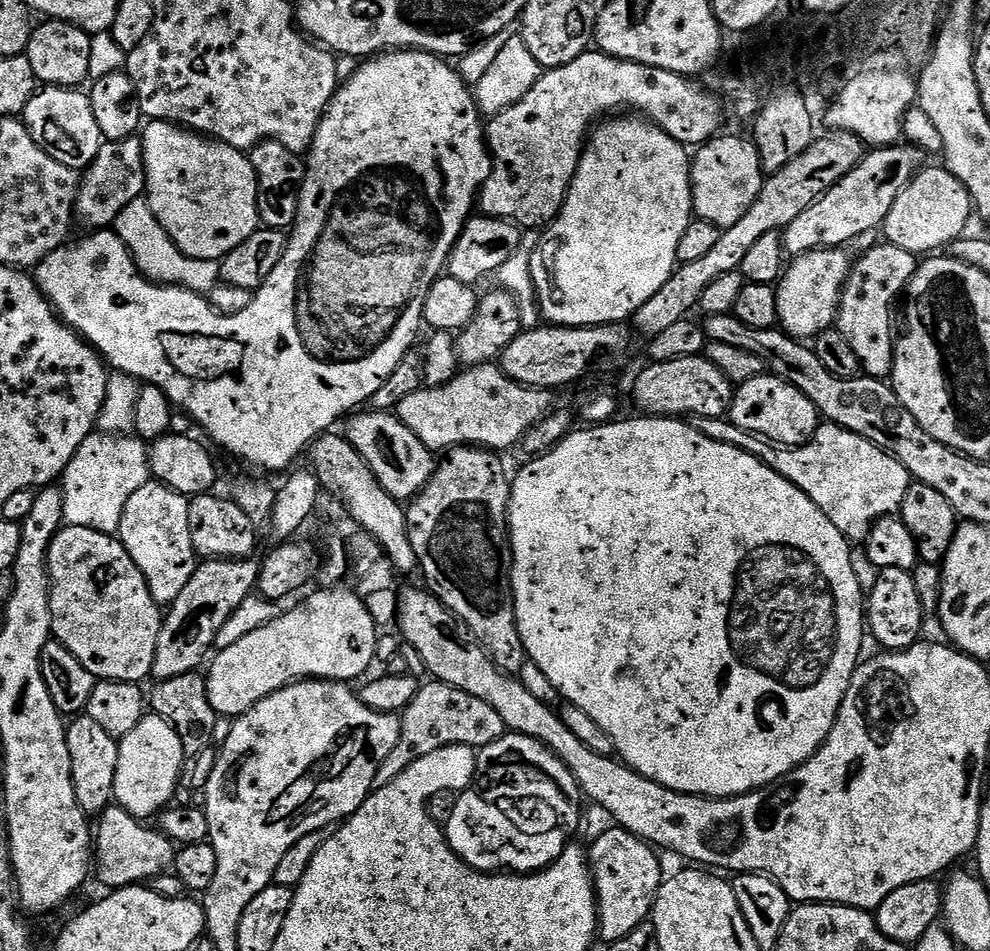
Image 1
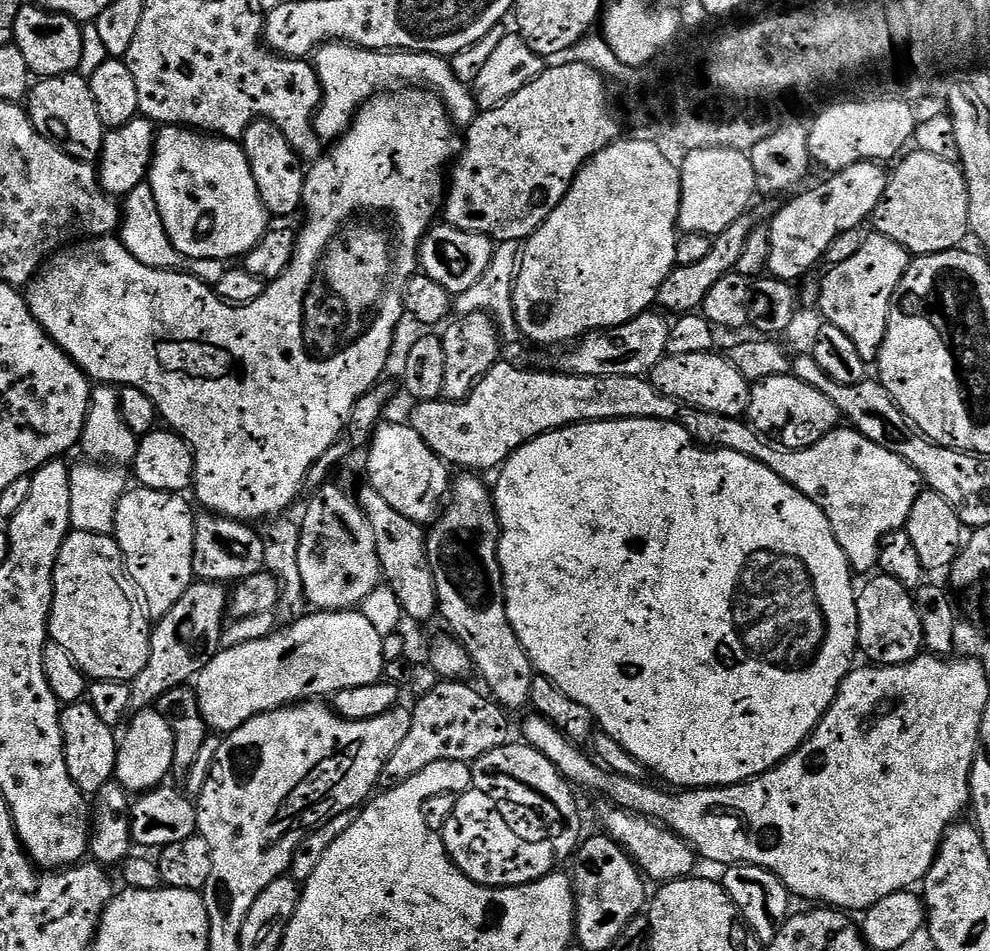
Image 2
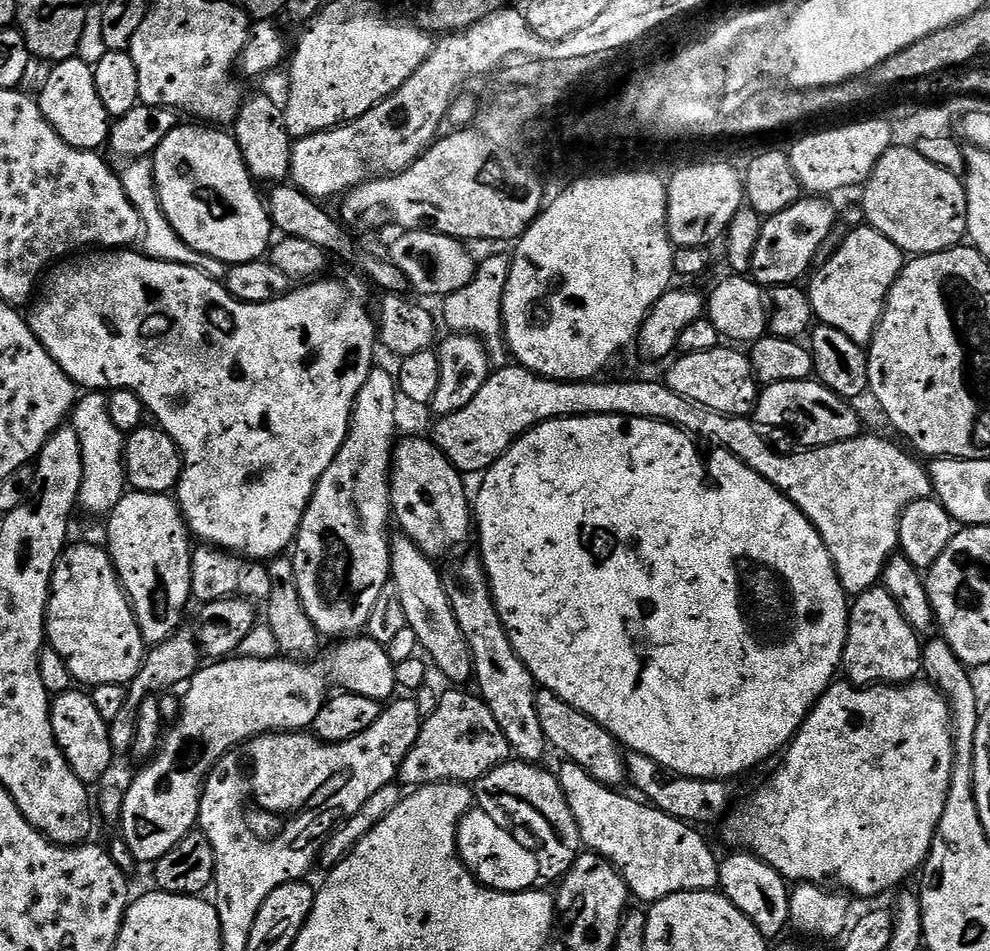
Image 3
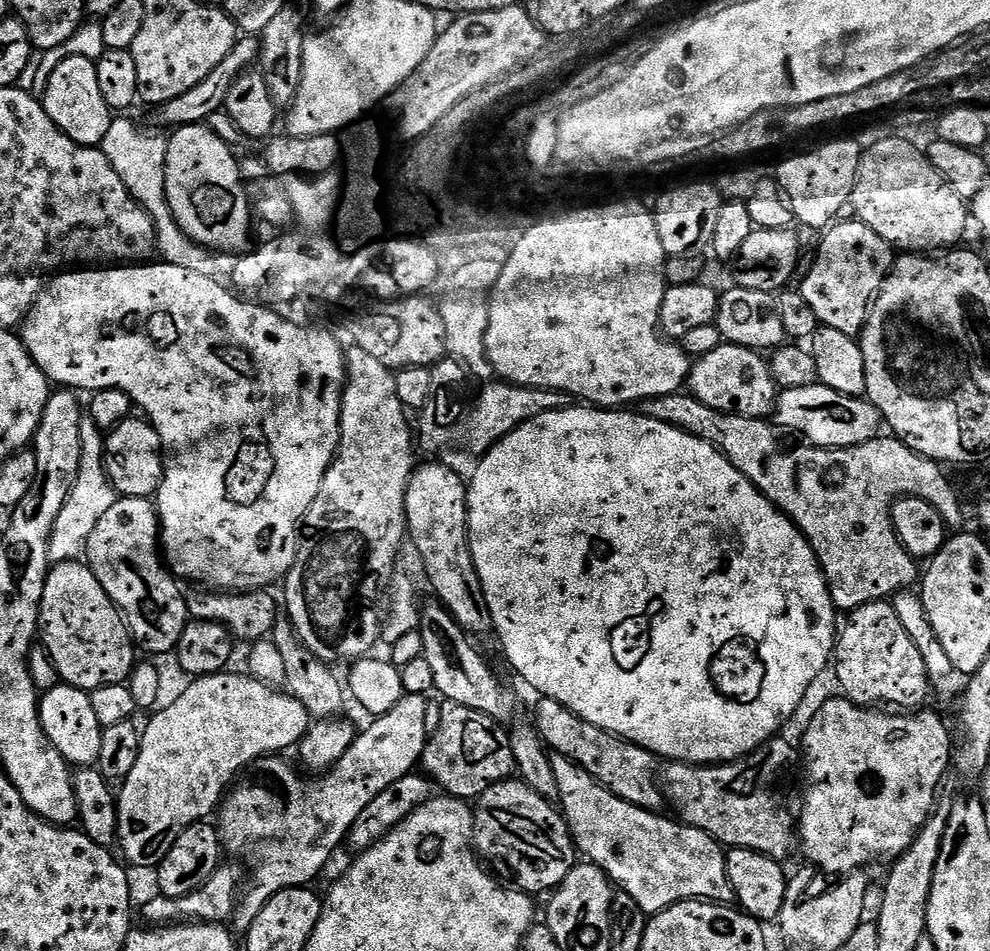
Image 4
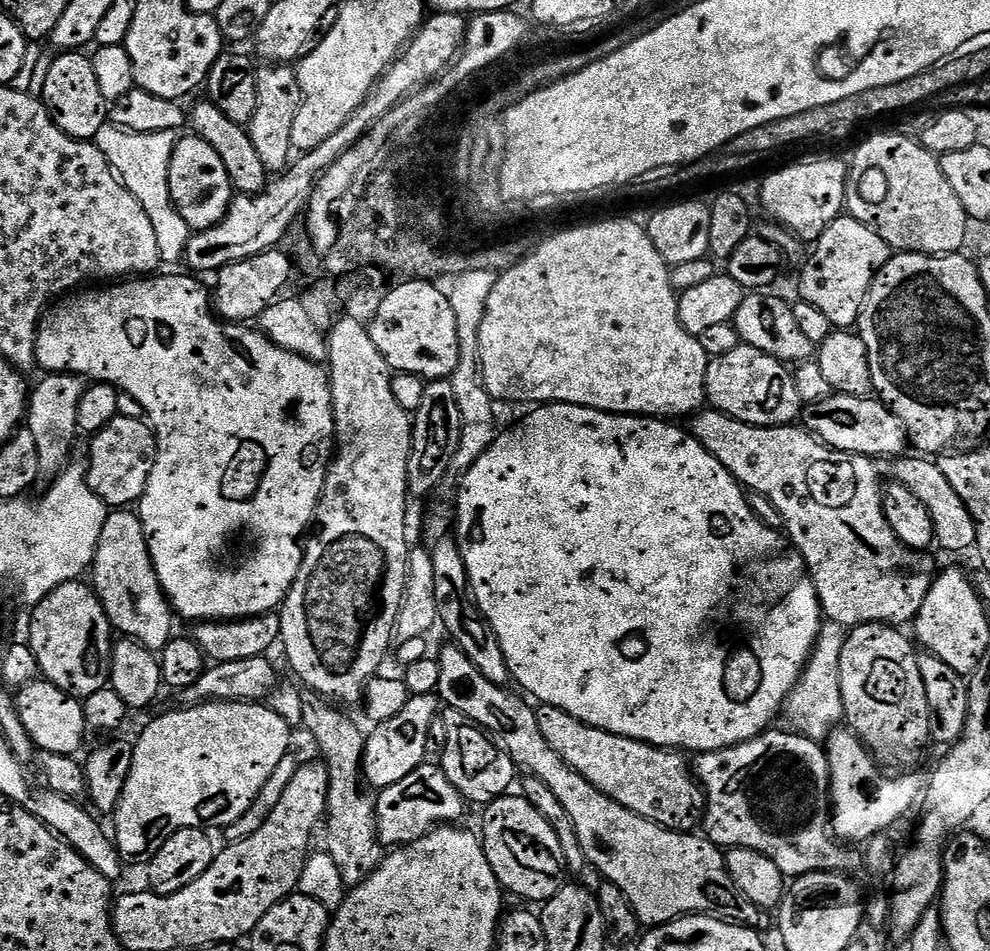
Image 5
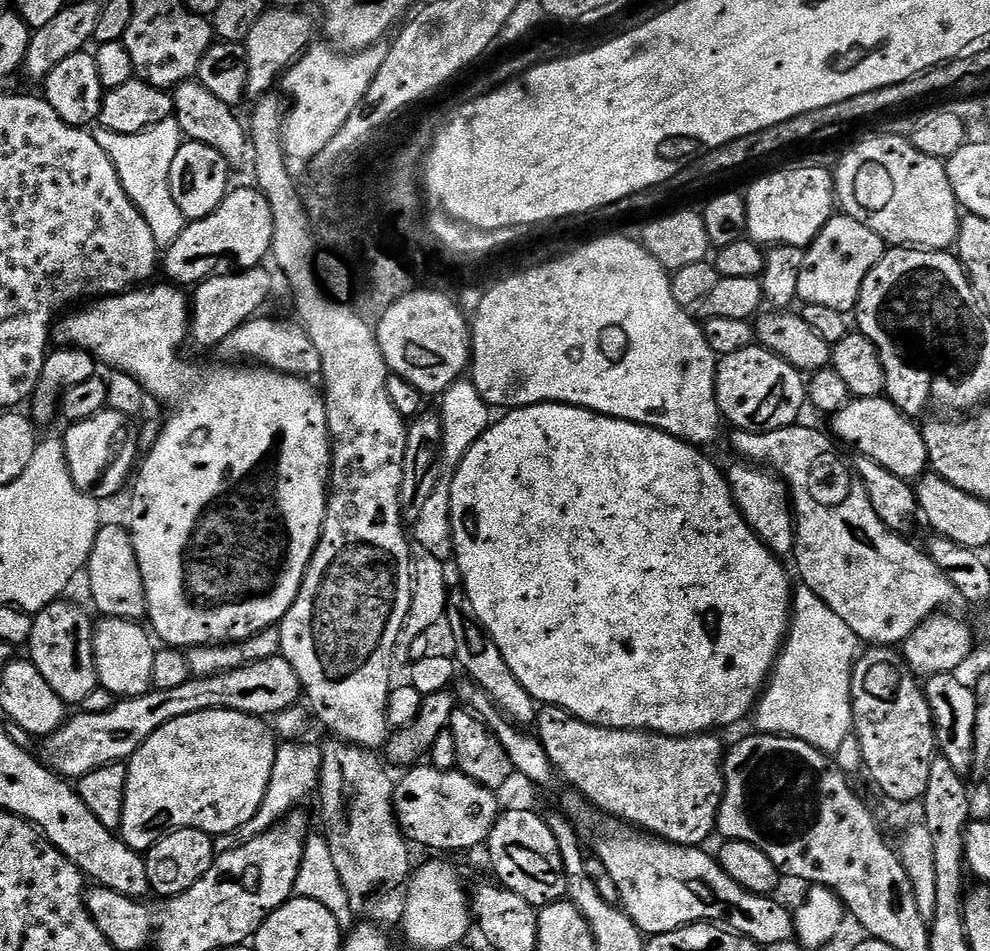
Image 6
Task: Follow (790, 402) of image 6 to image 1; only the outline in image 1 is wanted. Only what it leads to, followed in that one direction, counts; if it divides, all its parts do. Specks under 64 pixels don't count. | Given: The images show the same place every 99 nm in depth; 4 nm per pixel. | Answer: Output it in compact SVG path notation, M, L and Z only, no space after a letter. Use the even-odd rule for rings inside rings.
M703 355L678 358L674 362L649 363L647 367L637 374L636 381L632 384L632 400L641 408L641 413L665 418L688 418L688 415L697 418L727 417L734 386L722 374L722 370L718 370L718 366L711 364Z

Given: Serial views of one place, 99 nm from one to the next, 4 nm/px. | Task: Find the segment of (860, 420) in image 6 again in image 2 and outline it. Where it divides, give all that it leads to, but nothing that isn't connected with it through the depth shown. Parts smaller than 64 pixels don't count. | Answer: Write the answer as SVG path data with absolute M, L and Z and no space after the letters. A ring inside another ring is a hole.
M794 374L766 378L752 384L752 397L746 413L747 424L761 436L779 442L785 449L814 446L826 438L826 434L836 431L841 420L840 411L834 402L830 402L830 398L826 398L826 394L814 390L814 386L802 382Z

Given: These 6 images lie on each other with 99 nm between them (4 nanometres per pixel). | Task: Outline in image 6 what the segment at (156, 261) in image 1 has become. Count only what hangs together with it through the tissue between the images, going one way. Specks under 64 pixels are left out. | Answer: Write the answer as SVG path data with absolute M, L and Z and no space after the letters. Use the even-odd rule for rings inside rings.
M171 118L136 134L115 133L100 126L94 135L98 146L102 146L110 162L114 162L114 170L118 170L118 178L130 202L134 202L142 218L146 218L146 226L150 226L154 242L161 249L169 248L186 225L182 210L178 210L178 202L174 202L174 194L170 190L170 166L174 166L174 158L182 143L179 122Z

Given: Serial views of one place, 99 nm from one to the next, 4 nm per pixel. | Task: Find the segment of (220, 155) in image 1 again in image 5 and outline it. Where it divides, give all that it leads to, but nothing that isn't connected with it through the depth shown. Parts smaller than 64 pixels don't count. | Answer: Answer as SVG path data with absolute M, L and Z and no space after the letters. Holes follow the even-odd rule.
M181 135L170 158L170 194L176 209L186 218L189 228L203 230L214 227L228 212L234 189L218 153L200 136Z

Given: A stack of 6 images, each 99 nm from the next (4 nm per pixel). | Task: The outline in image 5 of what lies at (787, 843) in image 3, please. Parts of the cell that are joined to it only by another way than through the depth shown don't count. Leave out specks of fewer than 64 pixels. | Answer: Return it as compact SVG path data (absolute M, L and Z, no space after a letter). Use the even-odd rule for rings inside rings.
M840 726L829 732L826 741L828 754L828 783L830 785L830 819L832 831L841 841L867 842L876 833L887 833L891 824L896 824L912 808L912 803L922 796L922 780L912 774L892 774L884 776L885 769L878 766L871 752L860 743L855 732Z

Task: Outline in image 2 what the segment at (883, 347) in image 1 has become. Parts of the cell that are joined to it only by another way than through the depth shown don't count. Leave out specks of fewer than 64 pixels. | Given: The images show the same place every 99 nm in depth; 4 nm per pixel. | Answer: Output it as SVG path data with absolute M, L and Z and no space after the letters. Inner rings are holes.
M879 234L871 235L861 242L857 252L850 253L841 264L834 265L820 284L820 312L824 315L823 319L829 324L838 326L838 330L842 330L842 334L846 334L850 342L854 342L858 354L862 354L865 364L869 366L875 365L880 359L892 299L910 263L910 253L902 246L898 246L898 242Z

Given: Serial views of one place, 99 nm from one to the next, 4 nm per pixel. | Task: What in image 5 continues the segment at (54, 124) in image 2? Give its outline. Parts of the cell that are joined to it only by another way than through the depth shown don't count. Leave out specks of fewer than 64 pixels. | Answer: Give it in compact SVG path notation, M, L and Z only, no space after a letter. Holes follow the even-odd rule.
M83 51L60 52L57 60L48 68L44 76L44 96L42 103L67 136L76 140L95 141L98 130L109 123L110 102L102 98L102 89L94 75L91 59Z

